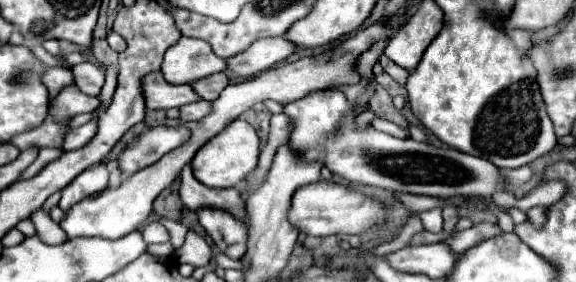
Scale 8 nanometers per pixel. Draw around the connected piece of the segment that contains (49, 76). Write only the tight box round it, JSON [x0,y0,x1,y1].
[41,66,73,96]

